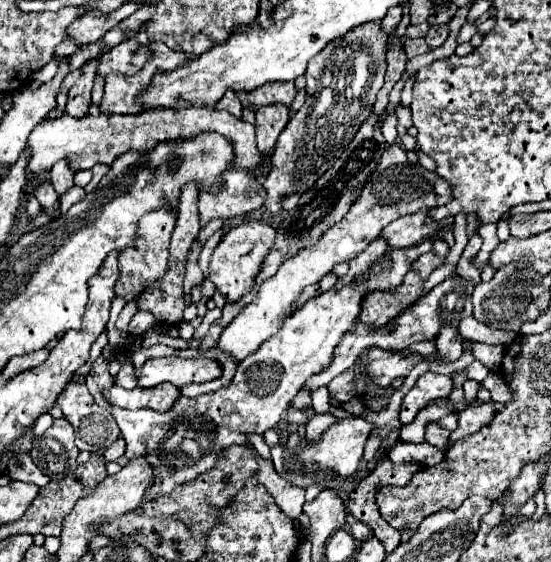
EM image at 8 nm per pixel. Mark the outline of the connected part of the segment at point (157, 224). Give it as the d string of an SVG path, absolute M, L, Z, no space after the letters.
M157 209L151 213L145 213L139 219L139 233L135 235L135 245L127 247L119 255L119 265L121 265L121 277L117 281L115 293L127 301L135 299L145 287L153 281L159 281L167 273L167 257L169 257L169 239L175 227L177 215L171 213L169 209Z

